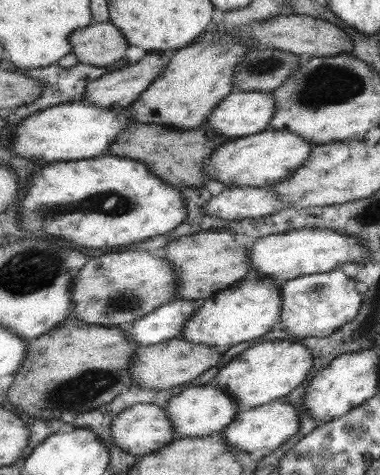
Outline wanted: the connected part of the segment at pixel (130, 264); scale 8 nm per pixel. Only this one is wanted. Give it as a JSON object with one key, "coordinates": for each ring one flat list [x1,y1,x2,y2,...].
{"coordinates":[[129,249,91,258,75,277,70,315,89,325,120,327,131,324,175,298,175,275,166,259,153,257,148,251]]}

